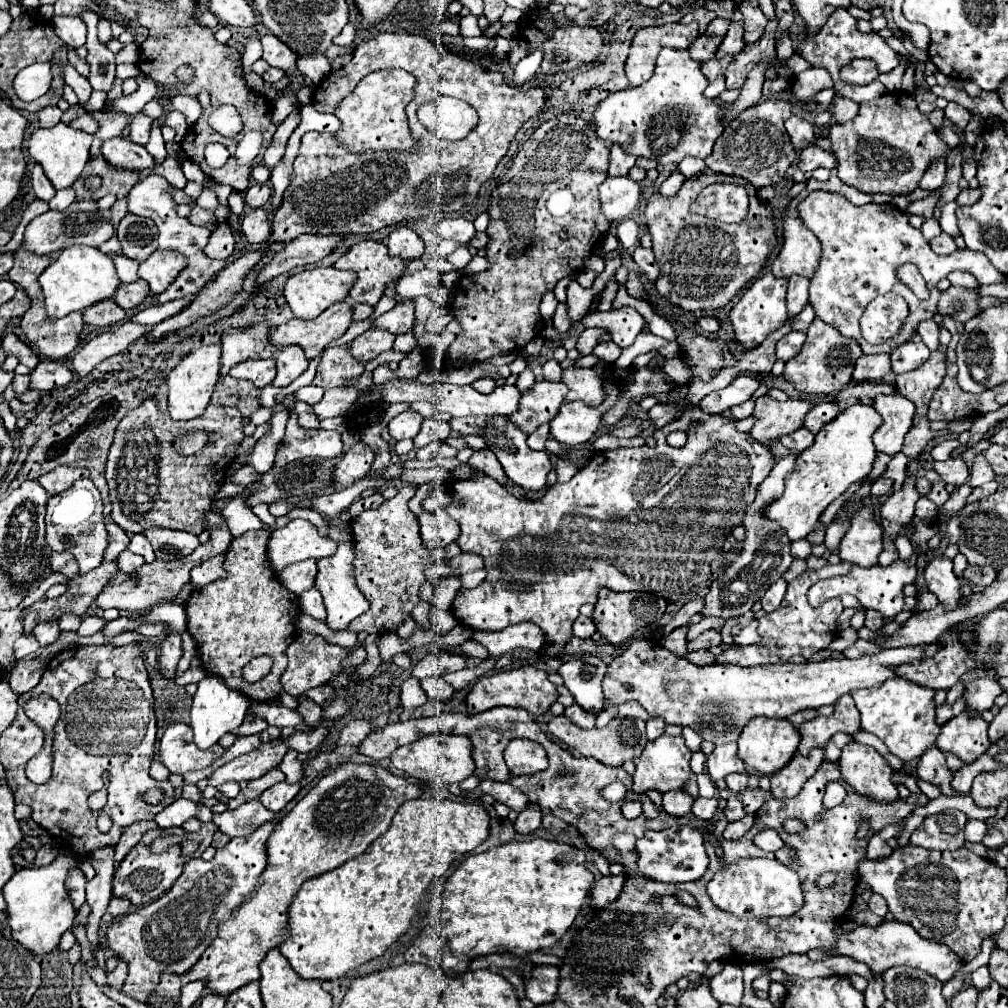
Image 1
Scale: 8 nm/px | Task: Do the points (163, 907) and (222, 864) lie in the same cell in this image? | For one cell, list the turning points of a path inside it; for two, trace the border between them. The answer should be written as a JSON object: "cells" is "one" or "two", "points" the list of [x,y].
{"cells":"one","points":[[201,898]]}

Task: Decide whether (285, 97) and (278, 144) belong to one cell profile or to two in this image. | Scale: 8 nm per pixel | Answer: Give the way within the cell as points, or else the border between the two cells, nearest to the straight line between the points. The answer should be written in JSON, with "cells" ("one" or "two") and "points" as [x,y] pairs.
{"cells":"two","points":[[277,127],[292,113],[297,101]]}

